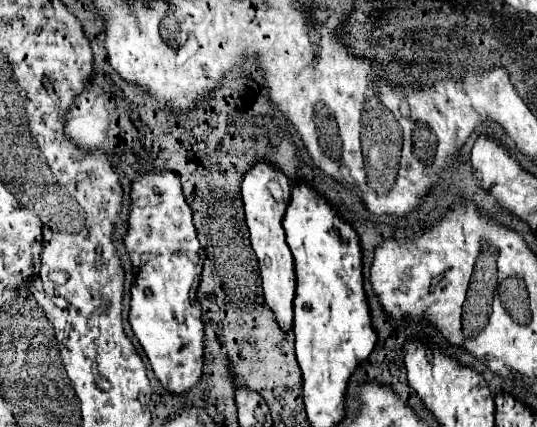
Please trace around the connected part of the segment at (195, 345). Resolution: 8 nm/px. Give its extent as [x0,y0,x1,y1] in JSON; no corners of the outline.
[123,170,205,396]

